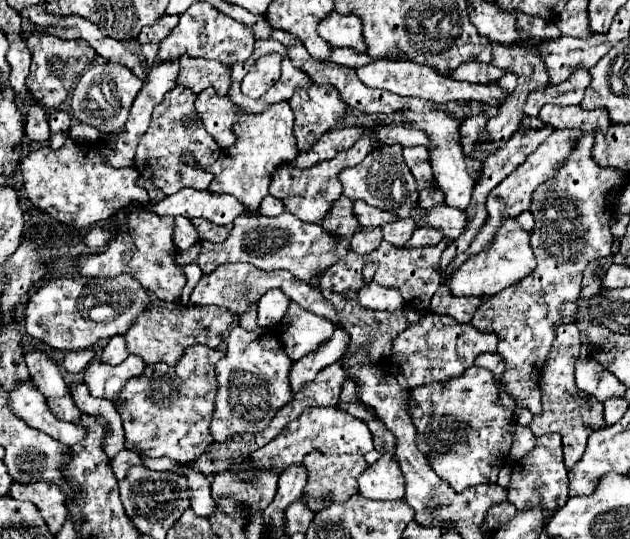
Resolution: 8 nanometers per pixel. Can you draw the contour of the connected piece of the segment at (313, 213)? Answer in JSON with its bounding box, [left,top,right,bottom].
[270,129,378,223]

